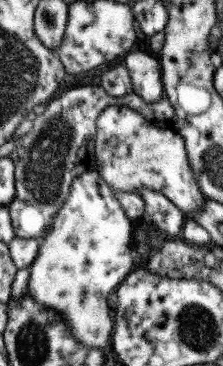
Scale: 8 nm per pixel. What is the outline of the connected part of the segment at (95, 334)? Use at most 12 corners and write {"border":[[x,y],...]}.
{"border":[[93,168],[39,239],[27,290],[102,349],[106,296],[137,265]]}

